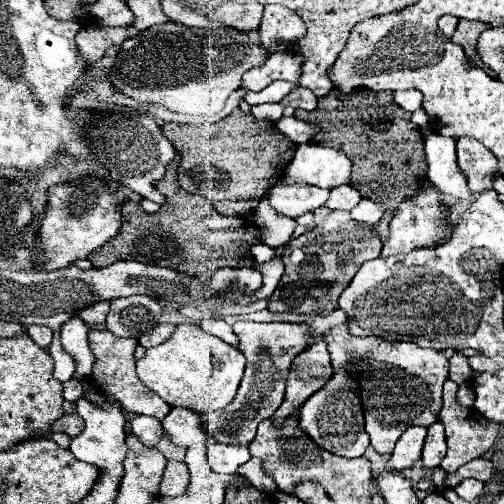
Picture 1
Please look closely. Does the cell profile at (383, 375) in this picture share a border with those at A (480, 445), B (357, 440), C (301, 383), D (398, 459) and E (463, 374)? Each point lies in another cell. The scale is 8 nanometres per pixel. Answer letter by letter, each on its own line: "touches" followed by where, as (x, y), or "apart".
A: touches (442, 399)
B: touches (363, 412)
C: touches (328, 352)
D: touches (418, 425)
E: touches (448, 366)

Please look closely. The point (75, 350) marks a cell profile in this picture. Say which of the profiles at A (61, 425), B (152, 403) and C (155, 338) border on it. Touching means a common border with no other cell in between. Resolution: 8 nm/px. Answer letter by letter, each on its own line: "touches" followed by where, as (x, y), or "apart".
A: apart
B: touches (91, 353)
C: apart

